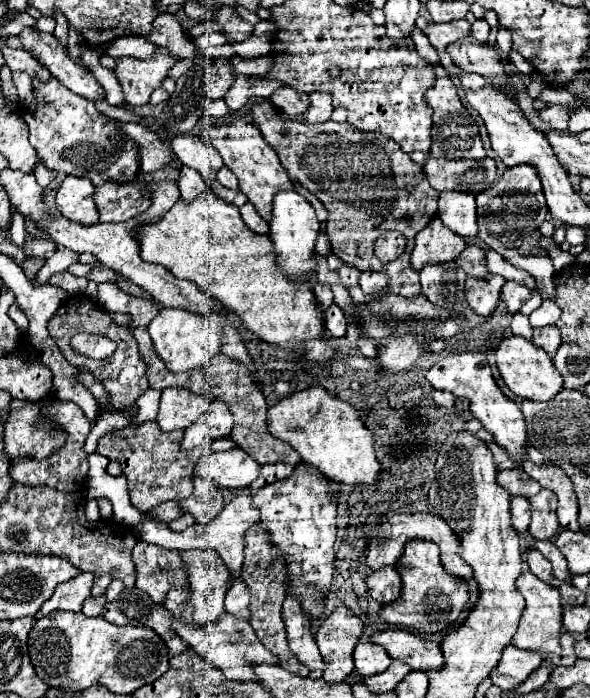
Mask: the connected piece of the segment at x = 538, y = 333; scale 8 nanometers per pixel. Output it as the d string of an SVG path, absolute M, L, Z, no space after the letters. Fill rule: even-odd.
M543 326L543 328L535 328L533 332L533 342L543 348L545 352L555 352L561 346L561 334L557 330L557 326Z

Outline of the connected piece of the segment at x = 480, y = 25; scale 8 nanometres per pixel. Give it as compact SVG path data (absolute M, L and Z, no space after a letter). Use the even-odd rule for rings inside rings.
M477 20L477 22L473 22L473 26L471 26L471 36L477 40L477 42L481 42L481 44L487 44L487 36L489 36L489 26L487 26L487 22L485 20Z

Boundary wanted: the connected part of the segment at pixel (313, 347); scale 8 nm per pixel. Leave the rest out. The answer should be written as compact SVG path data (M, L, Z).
M213 190L201 192L195 200L185 202L179 198L175 206L159 220L151 224L143 224L137 230L137 242L141 244L141 258L147 262L163 264L177 278L185 278L195 282L201 290L215 296L227 310L237 314L245 328L249 328L261 340L281 346L281 348L303 348L305 360L309 362L325 362L333 358L333 350L327 348L327 340L323 338L323 310L319 310L315 296L309 286L299 286L283 276L273 256L273 242L269 236L261 236L251 232L241 220L231 224L231 216L241 216L239 208L231 202L219 198Z

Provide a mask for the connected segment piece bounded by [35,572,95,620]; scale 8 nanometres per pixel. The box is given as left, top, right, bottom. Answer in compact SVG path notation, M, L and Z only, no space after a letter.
M81 572L79 576L71 578L69 582L63 582L55 588L53 596L41 606L41 610L35 614L35 618L43 618L51 612L57 612L57 610L71 610L71 612L79 612L83 602L89 598L89 592L91 592L91 586L93 586L93 580L95 576L93 574L85 574Z

